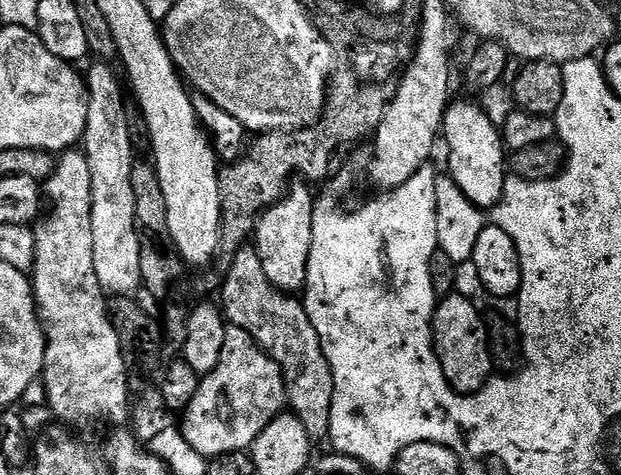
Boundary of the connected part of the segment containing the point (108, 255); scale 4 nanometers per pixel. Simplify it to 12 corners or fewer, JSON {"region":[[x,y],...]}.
{"region":[[86,72],[94,275],[141,288],[126,89]]}

